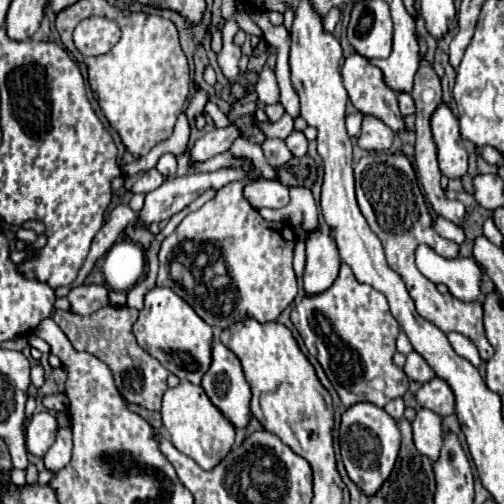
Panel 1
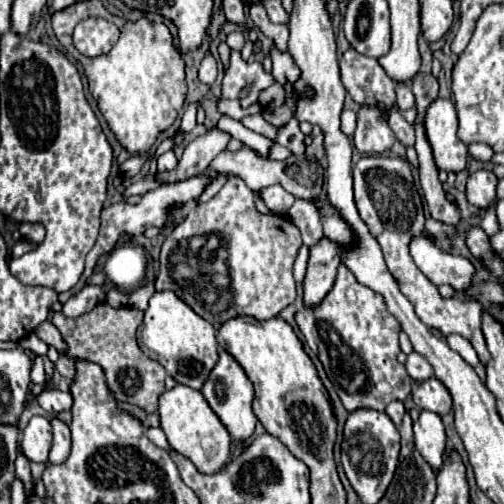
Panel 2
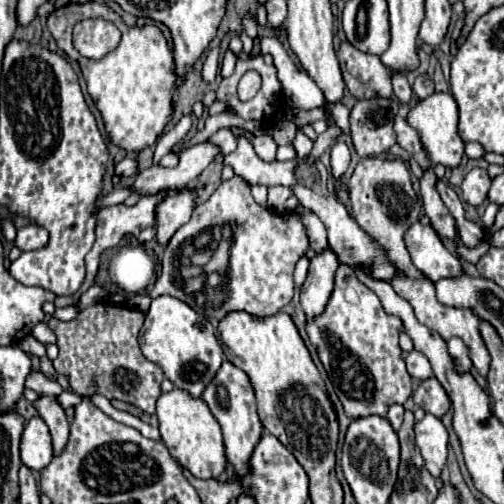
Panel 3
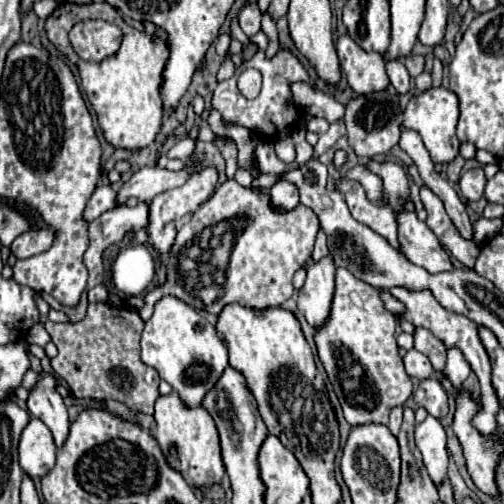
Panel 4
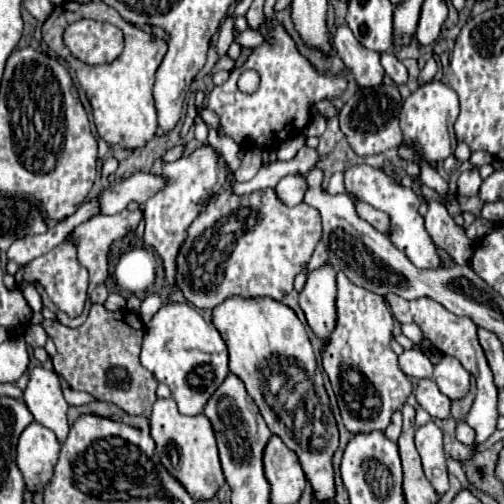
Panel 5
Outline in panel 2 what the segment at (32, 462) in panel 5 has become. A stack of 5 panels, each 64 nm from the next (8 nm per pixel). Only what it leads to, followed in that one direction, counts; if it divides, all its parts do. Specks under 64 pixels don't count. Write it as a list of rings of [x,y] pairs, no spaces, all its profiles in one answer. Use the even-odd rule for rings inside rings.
[[[34,416],[26,430],[22,432],[22,448],[28,460],[44,462],[48,460],[48,452],[52,446],[52,422],[46,416]]]

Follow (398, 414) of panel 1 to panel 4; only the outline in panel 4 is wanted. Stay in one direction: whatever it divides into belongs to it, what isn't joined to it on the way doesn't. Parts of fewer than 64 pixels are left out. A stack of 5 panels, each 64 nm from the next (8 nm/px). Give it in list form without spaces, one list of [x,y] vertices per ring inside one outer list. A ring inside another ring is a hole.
[[[396,406],[396,408],[390,410],[390,422],[388,422],[388,428],[390,428],[390,432],[396,436],[398,430],[400,430],[400,426],[402,426],[402,408]]]

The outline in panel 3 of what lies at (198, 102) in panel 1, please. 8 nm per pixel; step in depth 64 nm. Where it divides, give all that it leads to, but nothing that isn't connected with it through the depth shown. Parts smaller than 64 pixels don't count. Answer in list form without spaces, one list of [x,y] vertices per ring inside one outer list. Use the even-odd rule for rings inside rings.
[[[186,114],[186,116],[182,116],[182,120],[180,120],[170,132],[166,132],[166,134],[160,138],[160,142],[156,144],[154,164],[158,164],[158,160],[160,160],[164,154],[168,154],[168,152],[172,150],[172,146],[178,144],[178,142],[190,132],[190,128],[192,128],[192,116]]]

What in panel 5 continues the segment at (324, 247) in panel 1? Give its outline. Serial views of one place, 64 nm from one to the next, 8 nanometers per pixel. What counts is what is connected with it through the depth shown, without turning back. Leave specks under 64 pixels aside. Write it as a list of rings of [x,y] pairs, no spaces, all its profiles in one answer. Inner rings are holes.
[[[324,264],[308,272],[304,290],[300,292],[298,304],[306,314],[308,326],[320,340],[328,340],[336,324],[336,272],[330,264]]]

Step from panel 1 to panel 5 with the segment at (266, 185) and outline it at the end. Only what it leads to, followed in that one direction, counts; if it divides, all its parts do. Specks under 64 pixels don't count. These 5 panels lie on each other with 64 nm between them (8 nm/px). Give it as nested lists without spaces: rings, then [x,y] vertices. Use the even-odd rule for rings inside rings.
[[[290,174],[290,176],[286,176],[278,182],[274,192],[276,192],[276,196],[282,204],[296,206],[304,198],[304,178],[296,176],[296,174]]]

